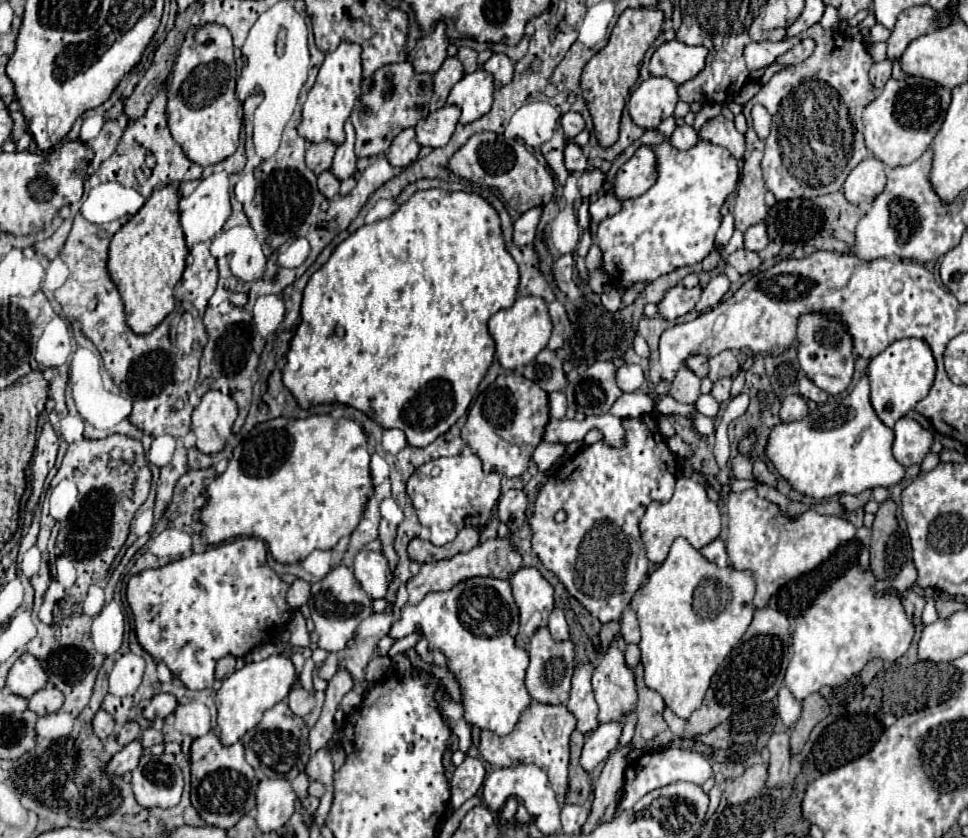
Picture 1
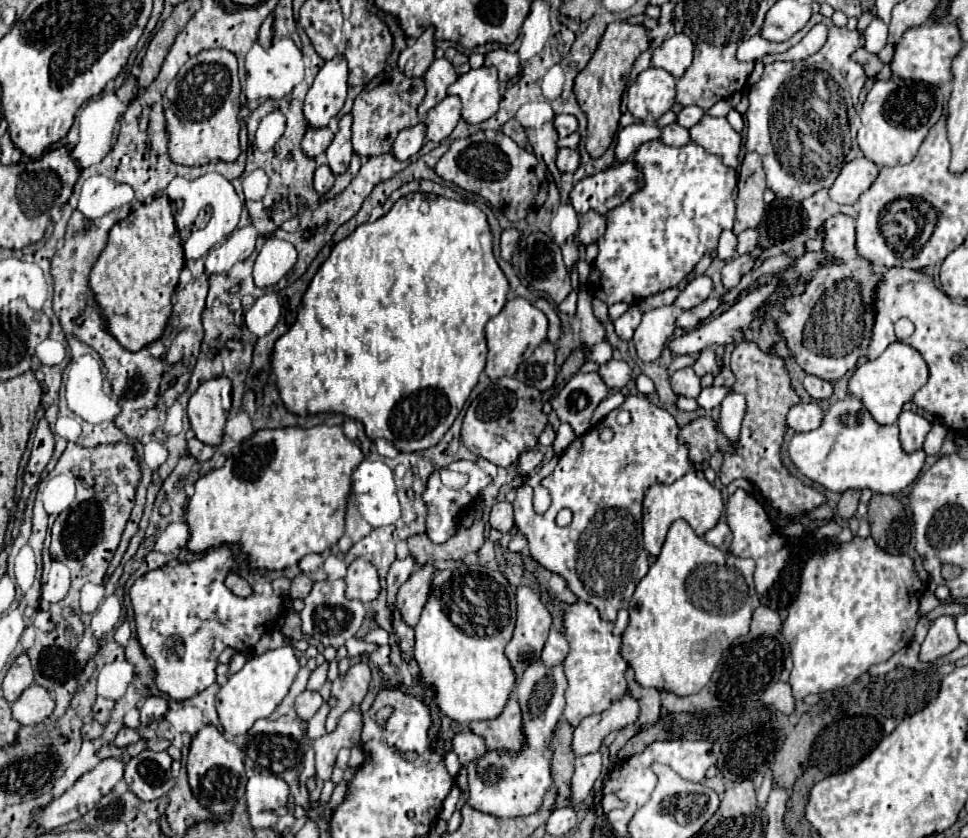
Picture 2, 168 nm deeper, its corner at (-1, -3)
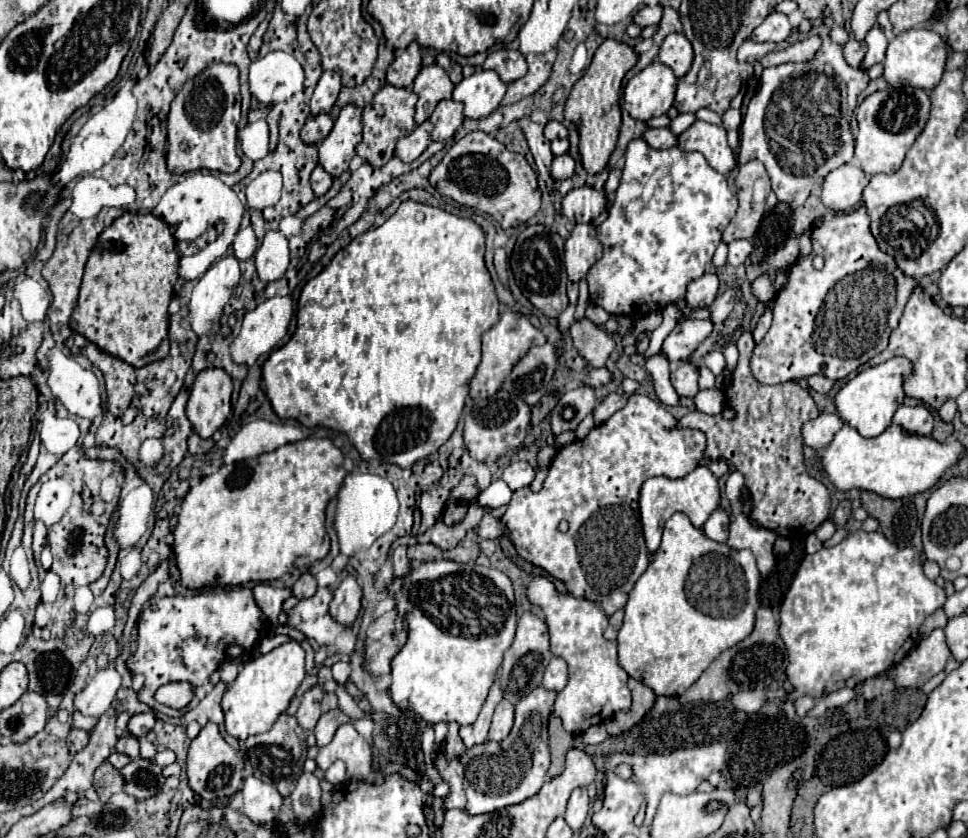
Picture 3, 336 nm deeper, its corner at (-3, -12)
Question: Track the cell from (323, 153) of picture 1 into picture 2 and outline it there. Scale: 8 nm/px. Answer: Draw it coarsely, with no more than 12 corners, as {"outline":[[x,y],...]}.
{"outline":[[307,128],[301,148],[315,158],[327,150],[333,132]]}

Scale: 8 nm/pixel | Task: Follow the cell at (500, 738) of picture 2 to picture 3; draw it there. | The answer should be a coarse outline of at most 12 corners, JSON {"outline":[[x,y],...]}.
{"outline":[[513,705],[495,707],[489,741],[499,743],[513,727]]}

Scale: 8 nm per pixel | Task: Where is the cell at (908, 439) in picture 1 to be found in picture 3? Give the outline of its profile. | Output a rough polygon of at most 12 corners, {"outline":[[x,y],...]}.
{"outline":[[901,405],[893,423],[911,435],[931,435],[923,405]]}

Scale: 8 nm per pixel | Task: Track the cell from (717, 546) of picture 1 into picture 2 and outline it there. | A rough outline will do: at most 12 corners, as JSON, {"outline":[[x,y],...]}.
{"outline":[[719,520],[703,534],[707,542],[729,550],[733,536],[729,526]]}

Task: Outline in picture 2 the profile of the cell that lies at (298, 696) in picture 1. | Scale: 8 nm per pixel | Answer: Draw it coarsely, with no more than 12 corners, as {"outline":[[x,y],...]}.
{"outline":[[305,690],[295,700],[295,712],[301,720],[319,710],[319,692]]}

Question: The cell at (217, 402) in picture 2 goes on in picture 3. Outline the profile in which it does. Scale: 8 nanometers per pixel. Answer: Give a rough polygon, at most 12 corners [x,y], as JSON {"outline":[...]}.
{"outline":[[223,369],[197,375],[187,419],[211,439],[232,412],[231,377]]}

